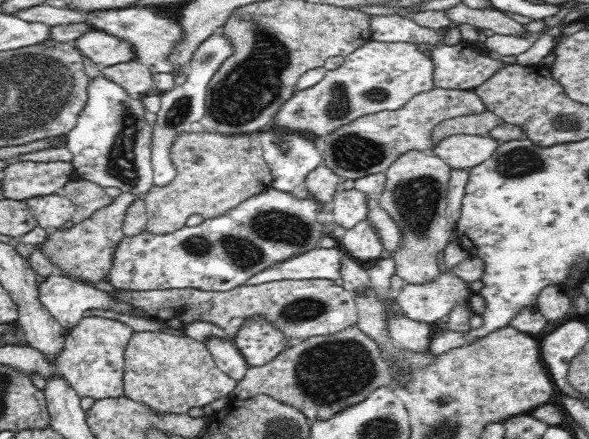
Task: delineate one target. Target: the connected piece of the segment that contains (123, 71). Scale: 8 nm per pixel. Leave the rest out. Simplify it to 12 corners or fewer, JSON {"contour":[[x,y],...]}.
{"contour":[[137,59],[100,69],[127,93],[144,97],[152,71]]}

